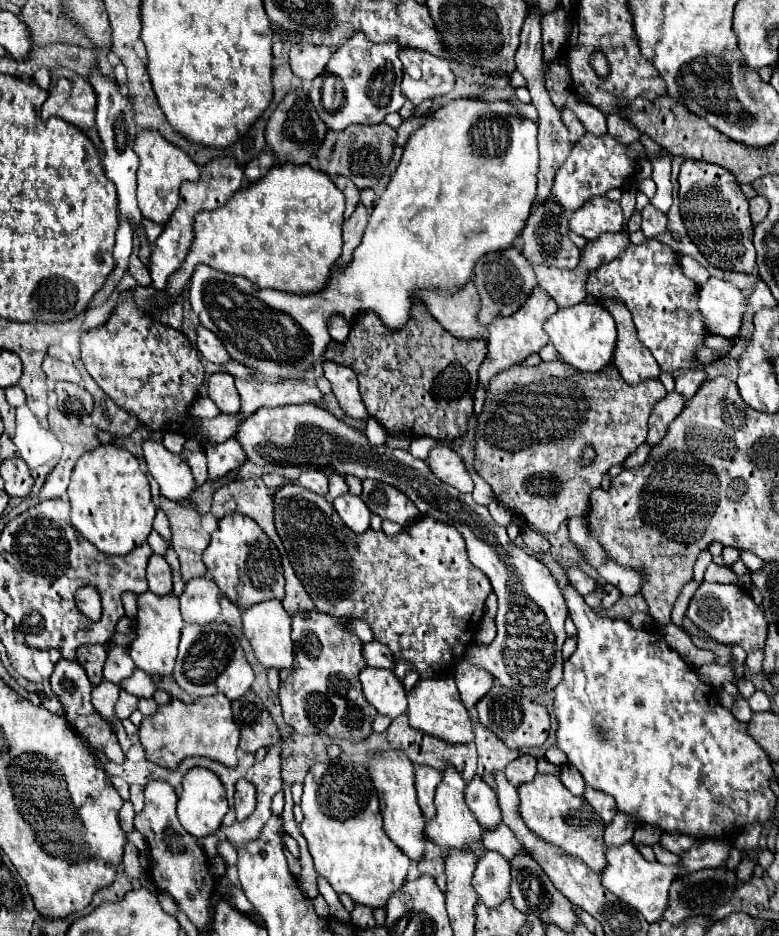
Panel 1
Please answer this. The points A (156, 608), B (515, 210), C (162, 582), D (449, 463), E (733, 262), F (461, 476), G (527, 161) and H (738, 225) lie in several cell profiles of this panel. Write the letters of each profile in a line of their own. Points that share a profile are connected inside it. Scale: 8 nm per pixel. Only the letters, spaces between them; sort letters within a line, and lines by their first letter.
A
B G
C
D F
E H

